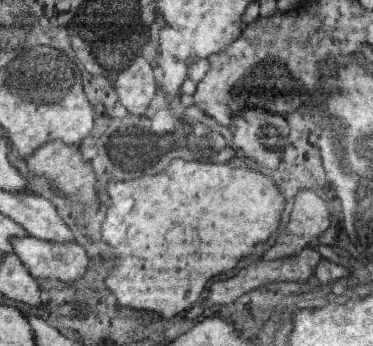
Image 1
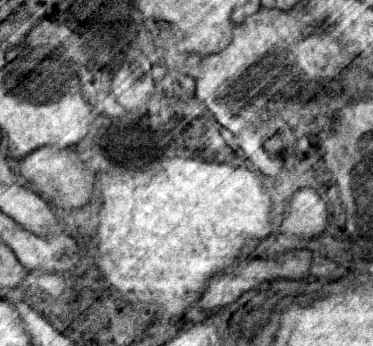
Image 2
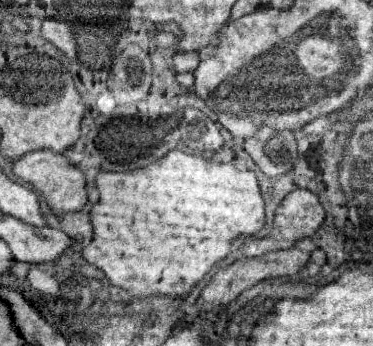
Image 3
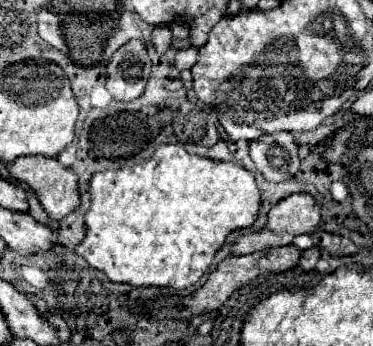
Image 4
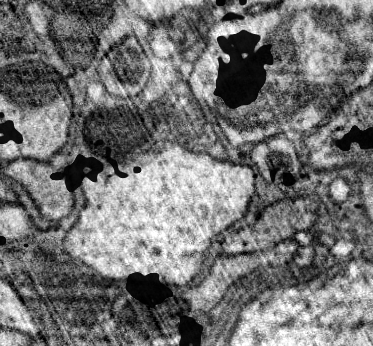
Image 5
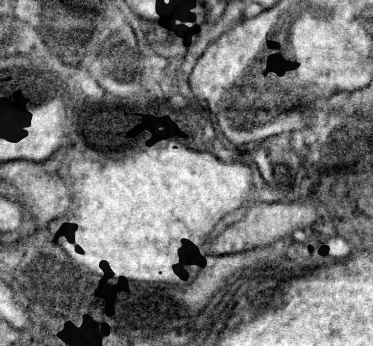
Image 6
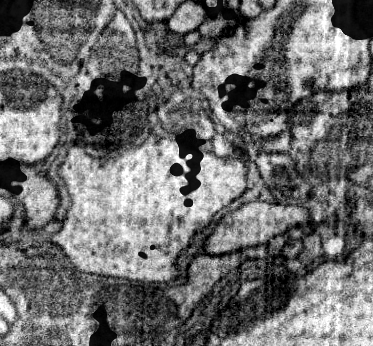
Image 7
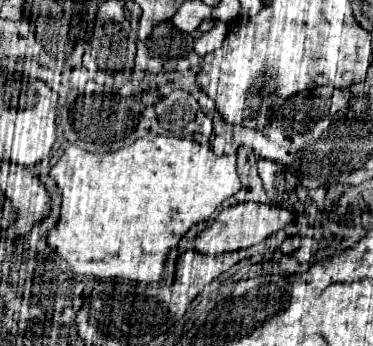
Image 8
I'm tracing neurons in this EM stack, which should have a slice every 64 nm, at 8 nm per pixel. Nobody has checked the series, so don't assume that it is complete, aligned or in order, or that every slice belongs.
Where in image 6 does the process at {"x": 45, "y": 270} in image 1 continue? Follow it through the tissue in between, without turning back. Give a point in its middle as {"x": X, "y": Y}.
{"x": 2, "y": 215}

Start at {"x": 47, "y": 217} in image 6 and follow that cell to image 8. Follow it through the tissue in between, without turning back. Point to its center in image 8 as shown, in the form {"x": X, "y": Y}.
{"x": 32, "y": 203}

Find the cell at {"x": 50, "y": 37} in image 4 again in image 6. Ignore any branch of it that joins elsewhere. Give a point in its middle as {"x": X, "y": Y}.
{"x": 27, "y": 9}

